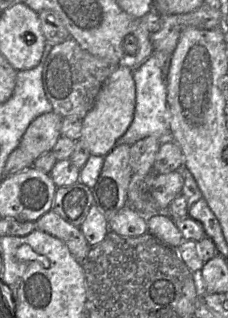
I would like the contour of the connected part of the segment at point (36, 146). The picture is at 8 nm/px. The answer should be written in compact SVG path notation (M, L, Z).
M51 111L35 118L24 132L19 147L34 160L51 151L61 135L62 117Z

